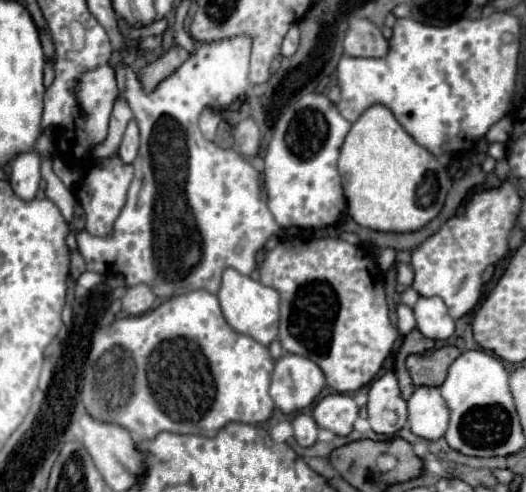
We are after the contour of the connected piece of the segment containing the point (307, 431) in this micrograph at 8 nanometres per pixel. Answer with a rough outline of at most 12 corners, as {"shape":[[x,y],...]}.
{"shape":[[311,415],[293,419],[295,439],[301,447],[317,441],[319,427]]}

